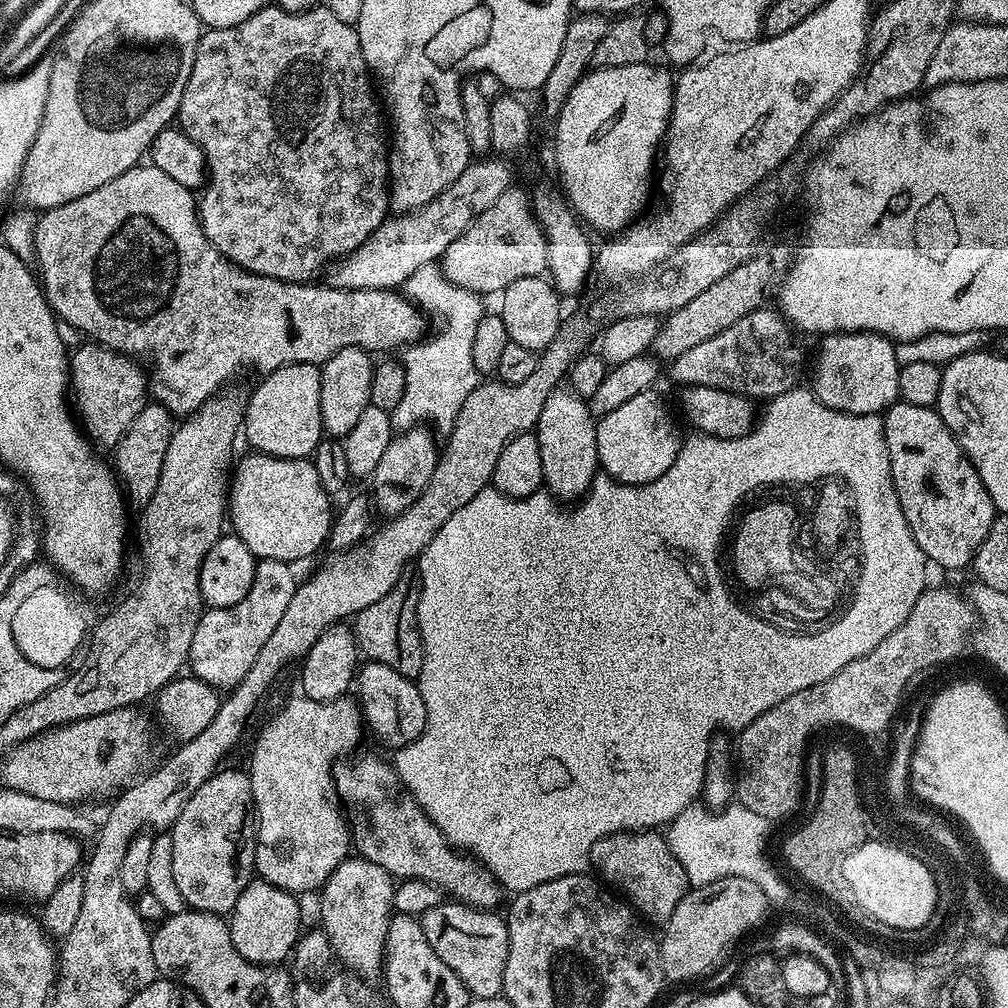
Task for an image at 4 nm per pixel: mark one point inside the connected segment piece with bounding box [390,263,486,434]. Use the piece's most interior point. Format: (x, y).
(440, 374)

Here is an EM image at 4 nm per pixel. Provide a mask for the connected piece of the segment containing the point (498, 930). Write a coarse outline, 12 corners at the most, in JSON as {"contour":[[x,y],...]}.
{"contour":[[445,902],[419,917],[475,999],[504,990],[503,915]]}

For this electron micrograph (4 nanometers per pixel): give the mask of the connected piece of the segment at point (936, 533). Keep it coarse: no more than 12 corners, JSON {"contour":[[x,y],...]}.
{"contour":[[935,407],[883,413],[902,514],[940,568],[997,518]]}

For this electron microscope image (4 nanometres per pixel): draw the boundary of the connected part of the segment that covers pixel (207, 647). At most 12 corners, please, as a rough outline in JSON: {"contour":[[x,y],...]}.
{"contour":[[260,560],[246,598],[200,615],[191,675],[231,690],[294,598],[287,560]]}

